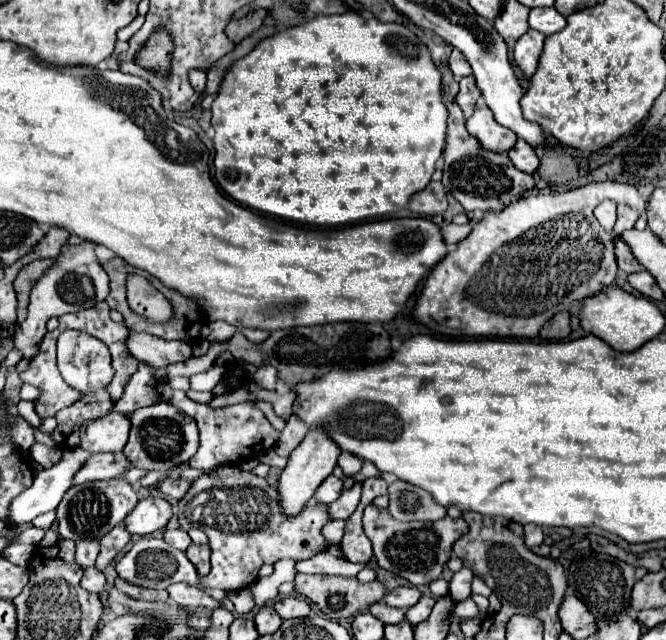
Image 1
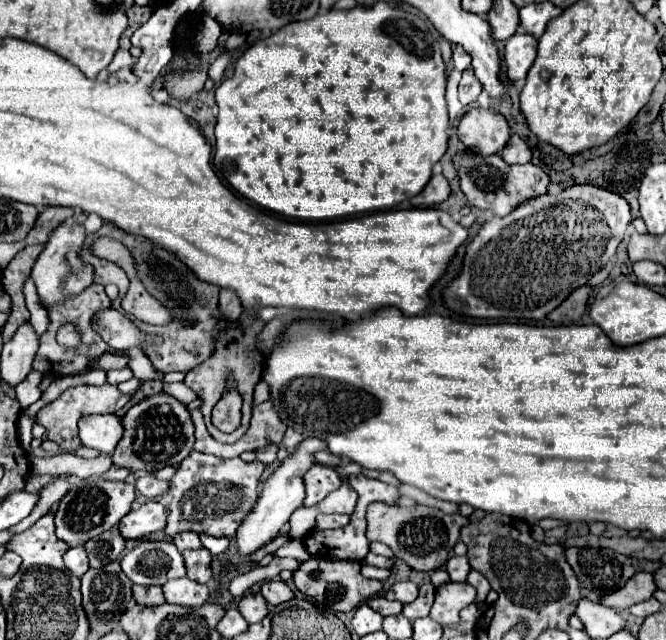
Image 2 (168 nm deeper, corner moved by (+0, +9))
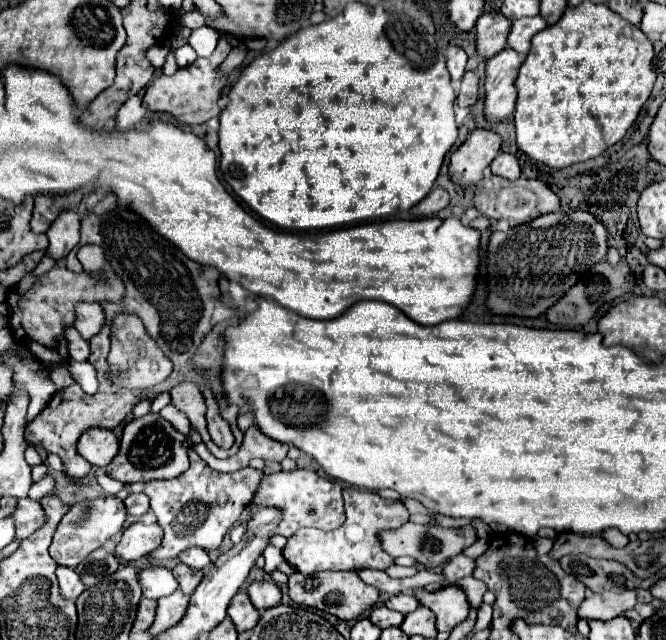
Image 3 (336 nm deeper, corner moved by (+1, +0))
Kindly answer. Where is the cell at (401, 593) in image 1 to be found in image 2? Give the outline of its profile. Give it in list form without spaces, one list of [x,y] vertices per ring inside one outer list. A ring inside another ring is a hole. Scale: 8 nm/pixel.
[[[400,581],[400,583],[394,583],[384,595],[386,599],[398,599],[402,603],[410,603],[418,597],[418,585],[414,585],[412,581]]]

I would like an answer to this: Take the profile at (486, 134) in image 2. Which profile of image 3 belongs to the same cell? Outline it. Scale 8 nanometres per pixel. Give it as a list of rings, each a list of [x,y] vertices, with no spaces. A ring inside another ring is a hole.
[[[483,128],[473,130],[467,136],[467,140],[459,146],[459,150],[453,152],[453,156],[451,156],[451,162],[449,162],[449,176],[451,176],[451,180],[455,184],[459,184],[459,186],[473,186],[473,184],[477,184],[483,178],[485,168],[489,168],[489,164],[497,156],[499,148],[501,148],[501,136],[499,134],[495,134],[493,130],[483,130]]]

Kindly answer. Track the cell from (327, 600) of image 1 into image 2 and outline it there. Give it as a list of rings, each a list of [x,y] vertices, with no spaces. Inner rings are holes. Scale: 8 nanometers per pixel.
[[[312,557],[304,561],[294,571],[294,585],[304,595],[316,599],[318,603],[324,603],[328,609],[334,609],[334,611],[352,611],[360,601],[374,597],[376,593],[382,591],[380,581],[366,579],[360,573],[358,561],[340,561],[340,559],[322,559],[322,557]]]

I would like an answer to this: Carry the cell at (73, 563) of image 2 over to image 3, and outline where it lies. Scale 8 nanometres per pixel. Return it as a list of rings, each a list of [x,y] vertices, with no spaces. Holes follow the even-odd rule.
[[[57,568],[57,580],[59,580],[59,592],[65,600],[77,600],[85,586],[81,584],[81,578],[73,568]]]

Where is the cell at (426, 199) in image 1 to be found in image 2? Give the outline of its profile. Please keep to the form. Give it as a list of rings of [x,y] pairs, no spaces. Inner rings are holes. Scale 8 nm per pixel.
[[[432,175],[428,185],[422,189],[422,193],[418,197],[412,197],[410,201],[414,207],[432,207],[432,205],[446,201],[448,197],[450,197],[450,185],[448,185],[446,177],[444,175]]]

